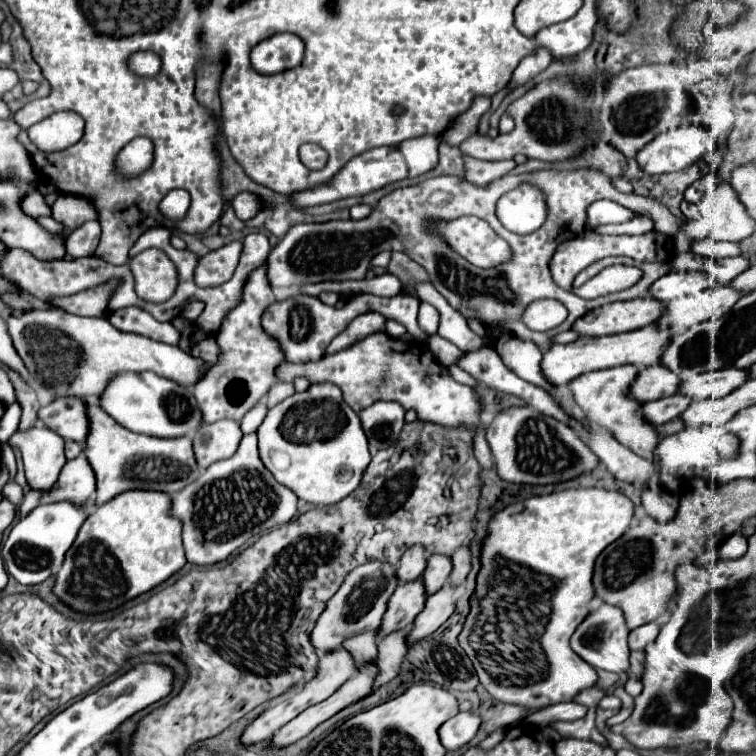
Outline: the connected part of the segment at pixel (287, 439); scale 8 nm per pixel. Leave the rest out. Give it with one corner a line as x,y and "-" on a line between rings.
331,382
311,384
305,392
295,392
285,398
277,406
273,406
263,424
257,430
259,436
259,454
267,470
281,482
291,488
301,500
311,504
335,504
349,496
361,482
365,468
371,462
371,454
367,450
367,436
361,428
361,420
347,402
343,402
341,390

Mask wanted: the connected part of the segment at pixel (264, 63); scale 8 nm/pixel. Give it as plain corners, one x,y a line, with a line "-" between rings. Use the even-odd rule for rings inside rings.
281,32
265,38
251,50
251,64
257,72
277,74
287,68
295,68
303,60
305,44
299,36

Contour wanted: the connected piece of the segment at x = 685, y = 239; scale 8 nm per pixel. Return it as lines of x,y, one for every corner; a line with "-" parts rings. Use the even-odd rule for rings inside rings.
721,180
713,190
713,212
703,216
705,222
685,224
681,232
673,238
675,248
679,252
687,252
691,242
697,238
713,238
713,240
727,240
727,242
741,242
755,232
755,222
747,218
743,204
731,184

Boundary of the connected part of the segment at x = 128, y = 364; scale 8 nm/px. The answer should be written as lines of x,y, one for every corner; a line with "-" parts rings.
33,310
7,320
13,346
29,370
31,382
55,396
101,396
115,374
151,370
181,386
195,386
205,376
205,362
179,350
179,346
121,332
107,318
83,318
63,310

